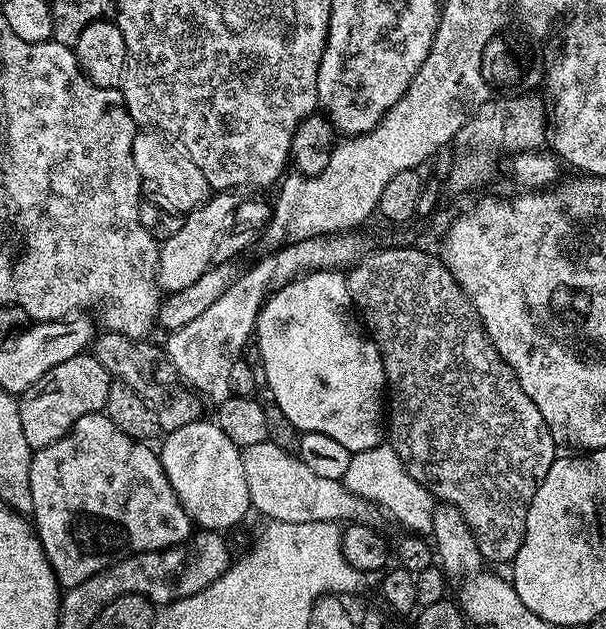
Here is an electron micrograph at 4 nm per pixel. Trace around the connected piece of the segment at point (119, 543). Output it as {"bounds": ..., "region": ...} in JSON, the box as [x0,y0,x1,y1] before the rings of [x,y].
{"bounds":[29,411,193,589],"region":[[[98,411],[81,417],[65,437],[32,454],[29,489],[33,489],[31,515],[35,534],[63,589],[89,581],[93,573],[101,573],[101,569],[128,559],[130,555],[176,547],[193,534],[192,517],[181,505],[169,477],[165,477],[156,448],[121,433],[108,415]]]}

